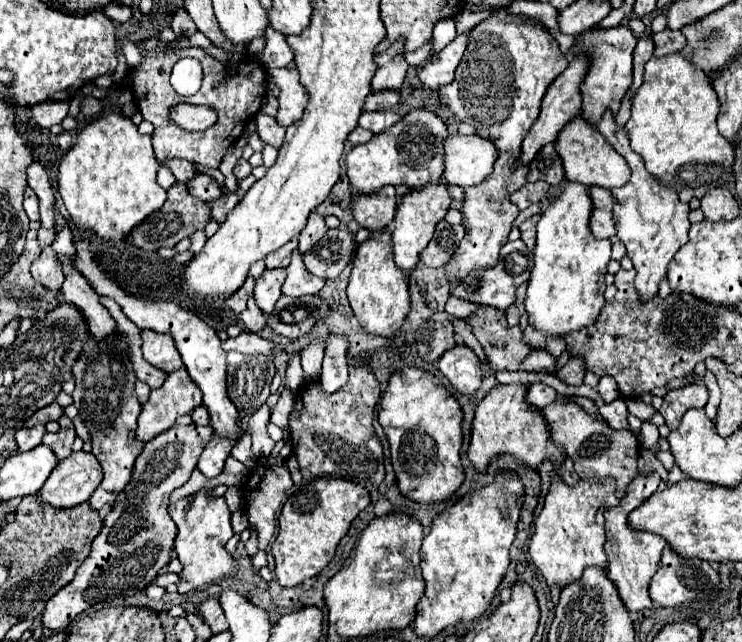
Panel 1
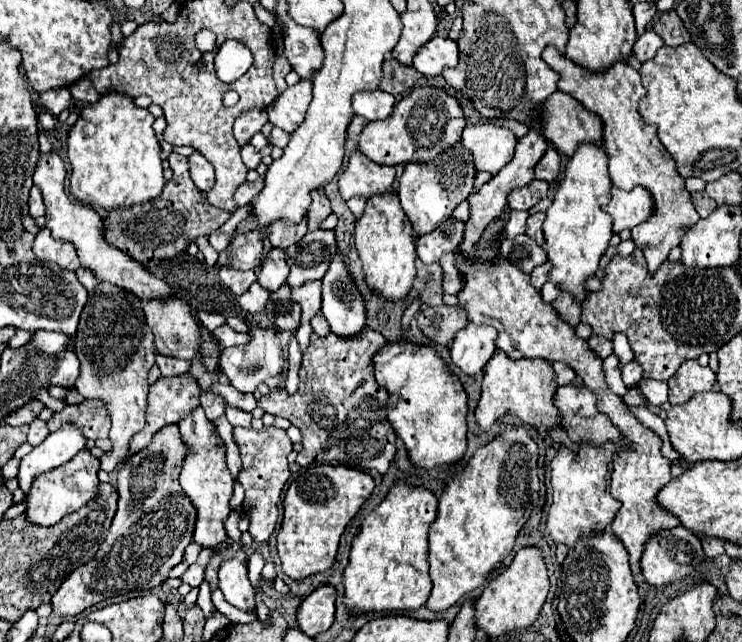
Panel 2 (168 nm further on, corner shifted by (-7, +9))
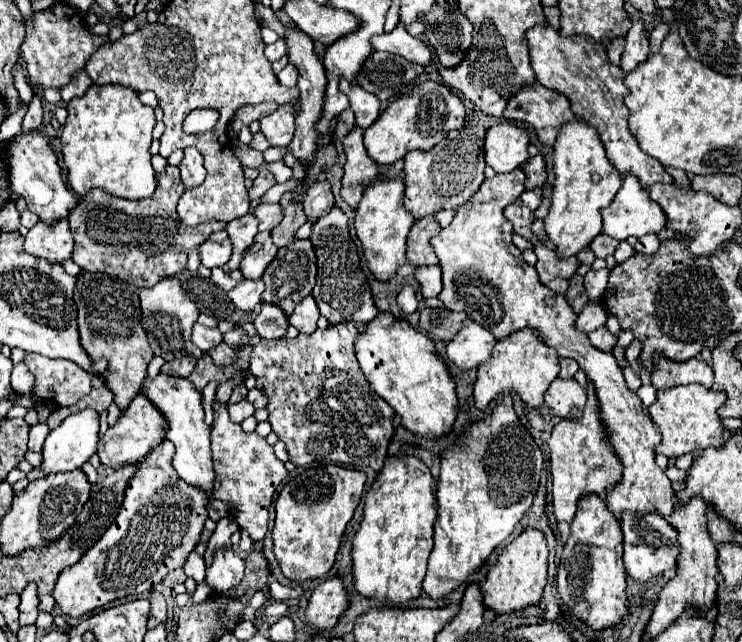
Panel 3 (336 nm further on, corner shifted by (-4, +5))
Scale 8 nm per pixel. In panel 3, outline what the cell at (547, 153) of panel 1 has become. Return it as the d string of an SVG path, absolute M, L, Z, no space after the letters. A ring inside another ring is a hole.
M536 155L536 157L530 157L524 165L522 165L524 173L526 173L526 189L536 189L536 187L542 187L542 183L546 181L546 165L544 165L544 159L542 155Z

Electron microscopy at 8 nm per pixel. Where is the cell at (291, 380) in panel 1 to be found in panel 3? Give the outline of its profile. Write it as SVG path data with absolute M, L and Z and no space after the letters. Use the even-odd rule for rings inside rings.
M308 295L296 309L294 313L290 315L288 323L292 327L296 327L298 331L316 331L316 321L320 317L320 311L318 311L318 305L314 301L312 295Z

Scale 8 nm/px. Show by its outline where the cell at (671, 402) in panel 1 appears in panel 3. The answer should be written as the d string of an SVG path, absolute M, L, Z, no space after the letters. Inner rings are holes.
M660 355L654 361L654 371L652 371L652 385L656 389L664 387L676 387L676 385L690 385L690 383L700 383L704 387L712 387L712 367L704 361L698 359L688 359L688 361L672 361L664 355Z

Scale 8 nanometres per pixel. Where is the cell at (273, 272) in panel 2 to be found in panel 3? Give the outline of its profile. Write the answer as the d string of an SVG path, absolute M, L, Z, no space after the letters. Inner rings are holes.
M258 233L256 243L260 243L260 249L256 253L250 253L248 249L242 253L242 263L240 263L240 271L244 277L248 279L260 279L262 273L266 271L268 263L274 259L278 247L272 243L270 233Z

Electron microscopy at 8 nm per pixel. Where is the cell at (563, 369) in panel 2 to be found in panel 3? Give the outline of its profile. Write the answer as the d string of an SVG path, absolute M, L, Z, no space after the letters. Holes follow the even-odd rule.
M568 357L566 359L560 359L560 375L558 377L572 379L576 371L578 371L578 363L574 359L568 359Z

